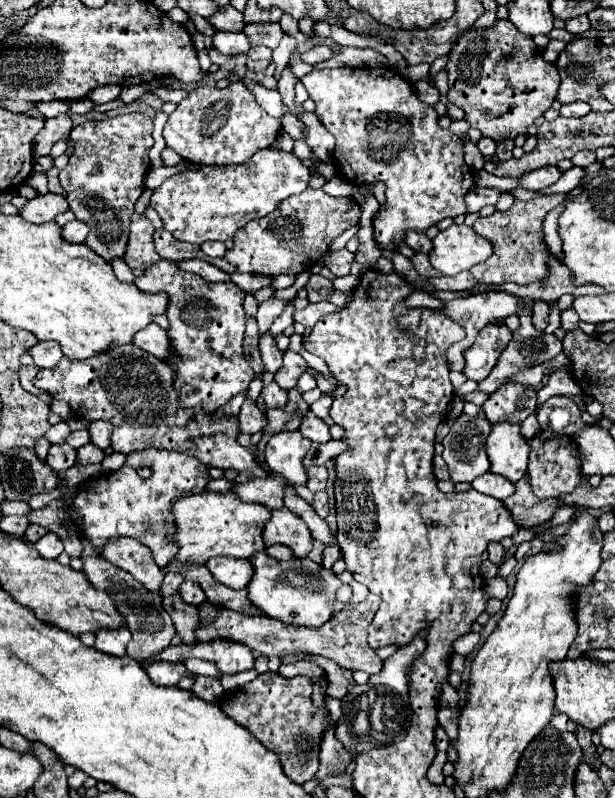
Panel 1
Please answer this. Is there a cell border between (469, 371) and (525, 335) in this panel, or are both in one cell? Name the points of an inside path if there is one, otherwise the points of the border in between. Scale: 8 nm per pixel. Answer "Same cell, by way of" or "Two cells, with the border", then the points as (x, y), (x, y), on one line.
Two cells, with the border (478, 383), (488, 377), (491, 369), (497, 364), (503, 349), (506, 349), (508, 342), (512, 340), (513, 333)

